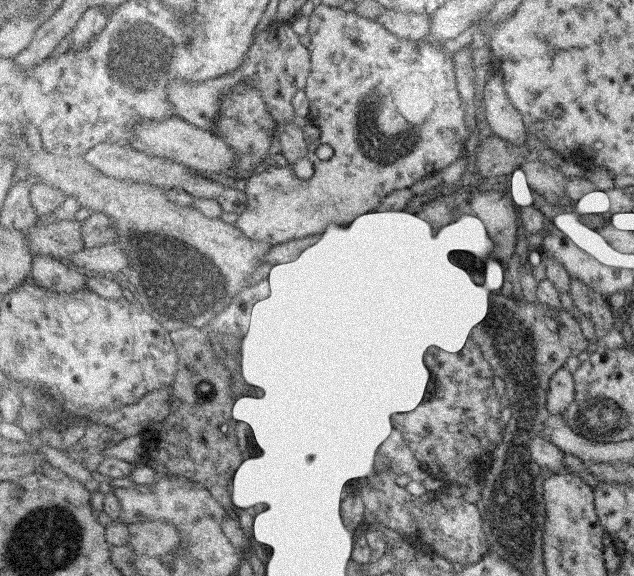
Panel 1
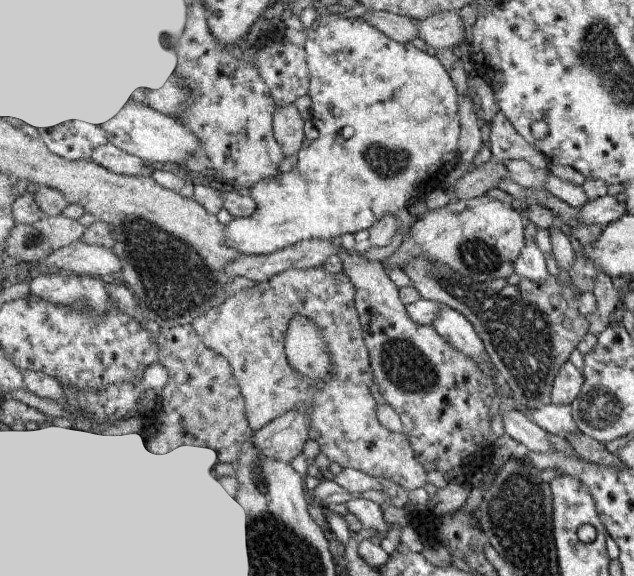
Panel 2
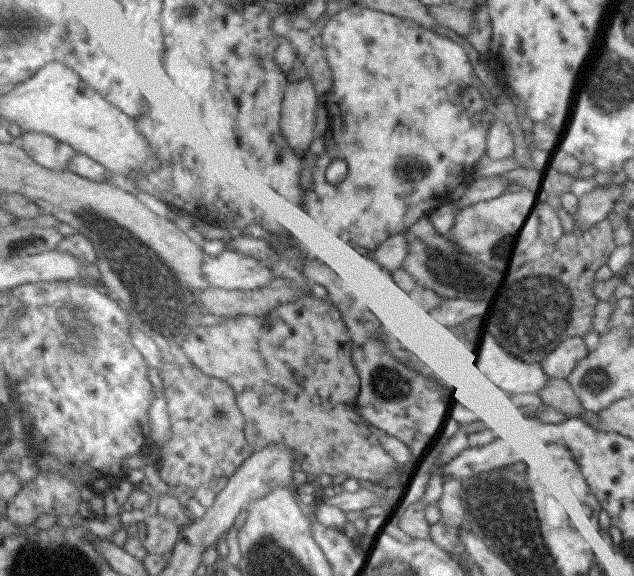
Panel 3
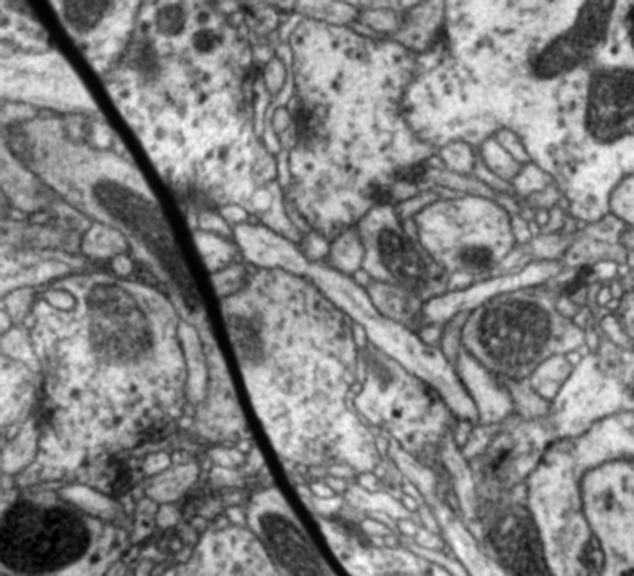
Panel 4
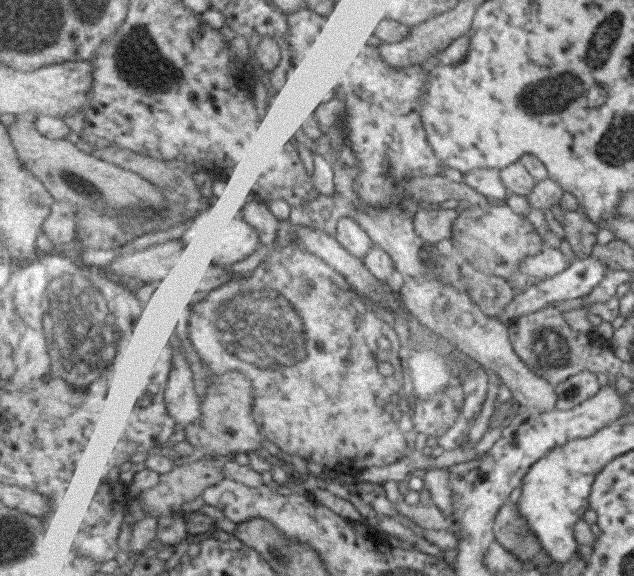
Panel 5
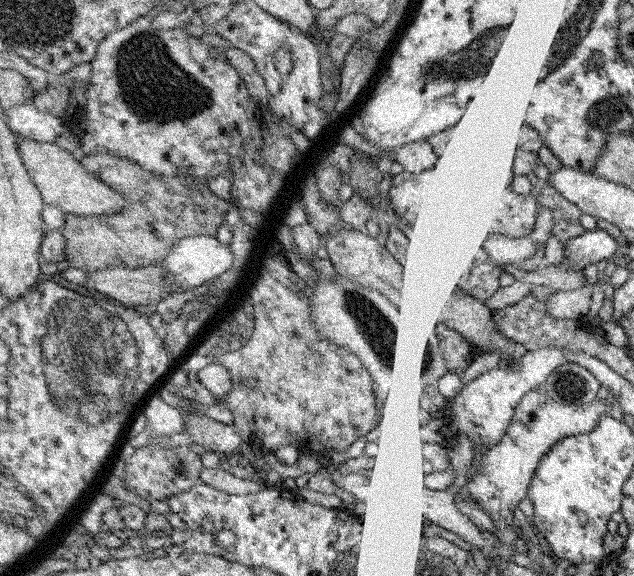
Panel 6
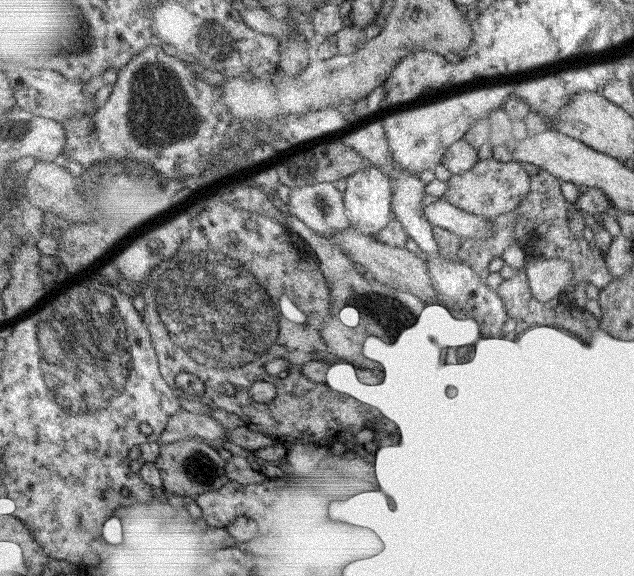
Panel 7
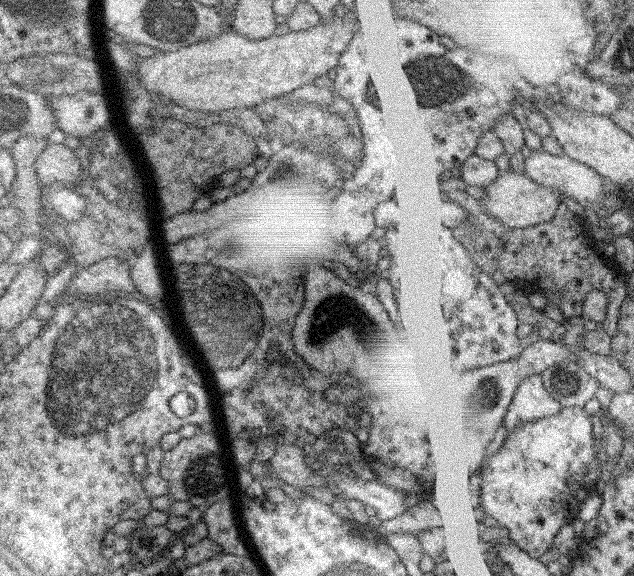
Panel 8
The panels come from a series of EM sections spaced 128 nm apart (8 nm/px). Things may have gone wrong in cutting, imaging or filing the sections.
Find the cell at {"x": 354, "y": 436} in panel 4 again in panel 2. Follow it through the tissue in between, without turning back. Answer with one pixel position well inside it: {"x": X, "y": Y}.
{"x": 250, "y": 329}

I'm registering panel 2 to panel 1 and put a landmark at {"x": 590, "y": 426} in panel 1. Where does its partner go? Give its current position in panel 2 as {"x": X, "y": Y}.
{"x": 597, "y": 419}

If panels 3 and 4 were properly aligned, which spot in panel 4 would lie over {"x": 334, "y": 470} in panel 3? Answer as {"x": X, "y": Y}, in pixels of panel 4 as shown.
{"x": 329, "y": 464}

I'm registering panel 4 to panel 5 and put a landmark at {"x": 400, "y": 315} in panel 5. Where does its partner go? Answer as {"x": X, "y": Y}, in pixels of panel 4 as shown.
{"x": 358, "y": 311}

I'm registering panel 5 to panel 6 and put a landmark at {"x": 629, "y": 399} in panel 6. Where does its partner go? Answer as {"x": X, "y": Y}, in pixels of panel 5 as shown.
{"x": 626, "y": 403}

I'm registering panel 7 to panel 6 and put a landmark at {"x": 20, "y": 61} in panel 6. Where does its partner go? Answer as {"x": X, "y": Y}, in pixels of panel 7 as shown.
{"x": 47, "y": 77}

